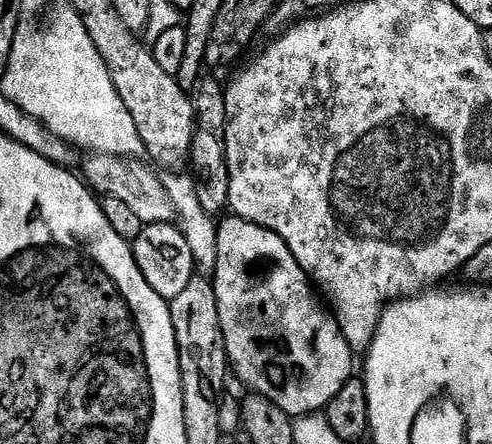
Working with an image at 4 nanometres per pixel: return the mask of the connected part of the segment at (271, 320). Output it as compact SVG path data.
M233 214L226 218L223 224L217 225L218 261L212 283L216 290L229 367L233 375L235 372L250 387L251 393L268 398L287 416L297 418L321 413L330 405L332 398L336 398L351 383L355 353L350 351L337 319L316 295L315 285L296 262L292 250L288 250L284 238Z

